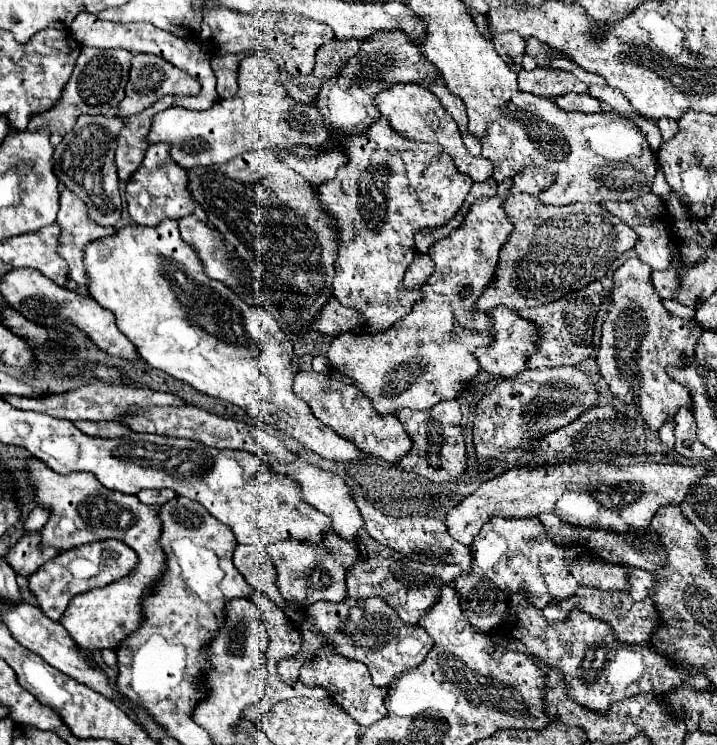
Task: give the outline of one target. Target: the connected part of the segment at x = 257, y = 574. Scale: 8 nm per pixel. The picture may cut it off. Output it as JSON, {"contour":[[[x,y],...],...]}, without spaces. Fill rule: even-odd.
{"contour":[[[238,545],[234,551],[234,565],[254,589],[264,591],[272,601],[284,607],[280,589],[276,585],[276,567],[266,555],[266,549],[256,545]]]}

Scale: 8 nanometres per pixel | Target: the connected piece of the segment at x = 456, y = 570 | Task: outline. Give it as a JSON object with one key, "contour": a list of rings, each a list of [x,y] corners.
{"contour":[[[440,565],[440,585],[452,583],[460,573],[462,573],[462,571],[460,571],[460,567],[456,567],[456,565]]]}

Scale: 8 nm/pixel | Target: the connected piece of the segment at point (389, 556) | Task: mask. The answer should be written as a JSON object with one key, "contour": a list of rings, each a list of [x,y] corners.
{"contour":[[[360,531],[358,547],[358,563],[346,575],[348,597],[366,599],[378,595],[388,601],[388,605],[400,615],[404,623],[416,625],[420,615],[426,615],[426,611],[432,607],[432,603],[436,603],[436,597],[440,595],[440,587],[432,587],[438,579],[438,567],[412,561],[398,551],[376,543],[366,531]]]}

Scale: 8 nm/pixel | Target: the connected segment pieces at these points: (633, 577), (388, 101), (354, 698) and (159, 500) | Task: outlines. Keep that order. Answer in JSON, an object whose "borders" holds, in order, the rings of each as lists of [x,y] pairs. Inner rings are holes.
{"borders":[[[[628,567],[628,583],[630,583],[628,593],[636,601],[642,601],[648,597],[648,591],[654,585],[654,575],[650,571],[640,569],[640,567]]],[[[416,83],[394,85],[392,89],[386,89],[376,95],[376,105],[380,107],[380,113],[392,123],[392,129],[398,135],[404,135],[406,139],[412,139],[412,141],[436,141],[444,147],[444,151],[448,151],[448,155],[452,155],[452,161],[456,163],[456,167],[460,167],[460,171],[470,175],[474,181],[490,179],[492,163],[484,157],[472,157],[466,151],[456,121],[440,107],[440,101],[424,87]]],[[[322,649],[318,653],[318,659],[306,663],[300,669],[300,681],[308,687],[324,687],[332,701],[344,707],[344,711],[362,727],[370,727],[372,723],[380,721],[386,715],[384,707],[384,697],[386,697],[386,687],[376,687],[372,683],[372,677],[368,675],[368,667],[360,661],[348,661],[342,655],[332,653],[330,649]]],[[[164,489],[164,491],[140,491],[136,497],[144,505],[164,505],[166,501],[170,501],[172,497],[176,497],[176,493],[168,491],[168,489]]]]}

